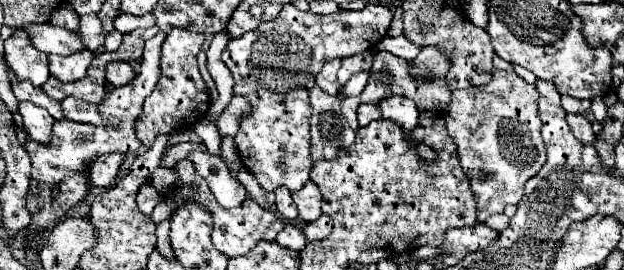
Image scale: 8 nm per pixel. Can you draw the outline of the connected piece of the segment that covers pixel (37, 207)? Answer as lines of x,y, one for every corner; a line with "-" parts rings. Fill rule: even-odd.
157,33
153,39
145,41
143,47
143,57
141,57
141,71
139,75
125,87
113,89
111,93
105,95
105,99
99,103
99,113
107,123
103,125
89,125
89,123
75,123
75,121
55,121
53,133
51,133
51,143
35,143
27,135
27,143
23,145
25,151
31,157
31,185
27,191
27,209
31,213
31,223
25,229
27,231
27,241
31,241
33,235
43,233
61,219
75,203
83,201
87,193
91,191
89,187
89,177
87,169
89,165
99,159
105,153
113,151
135,151
141,147
137,135
135,135
135,119
139,117
143,109
145,97
153,91
155,83
161,77
161,43
165,41
165,33
-
115,123
115,127
111,127
-
57,187
59,195
53,197
53,189

